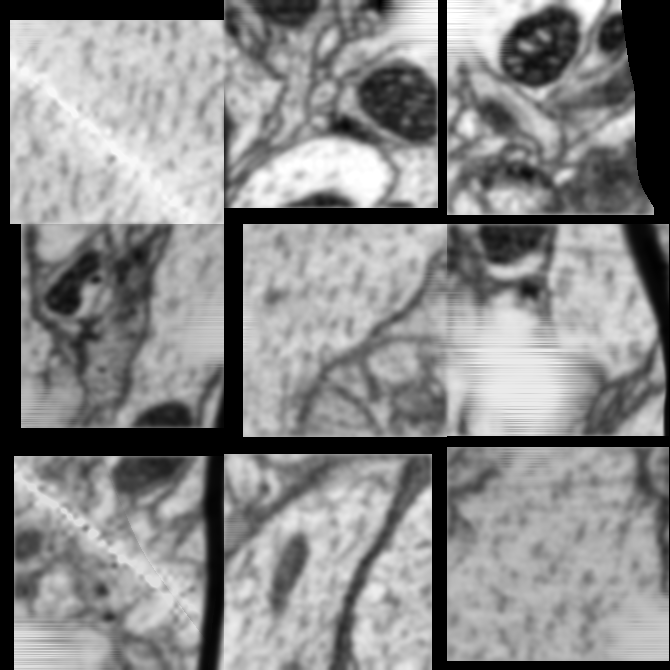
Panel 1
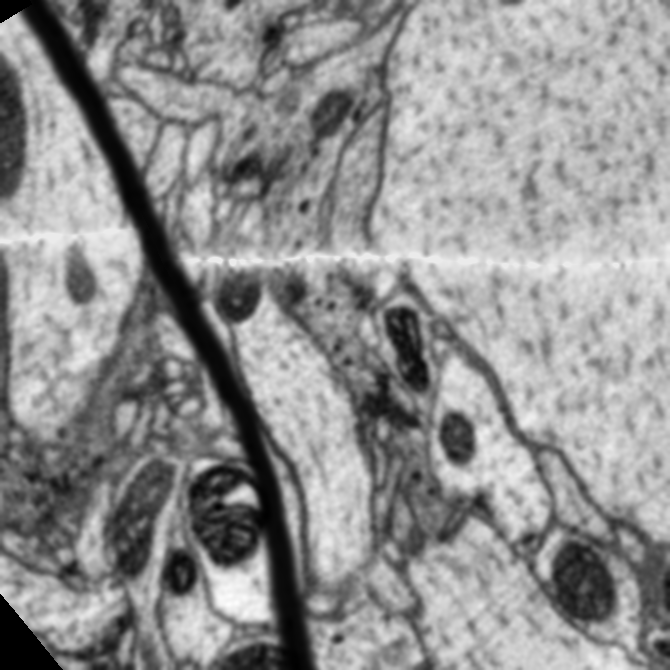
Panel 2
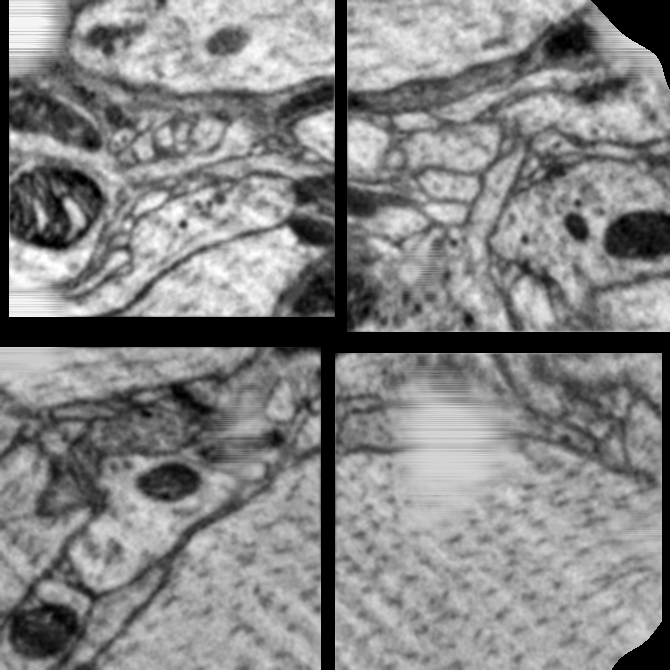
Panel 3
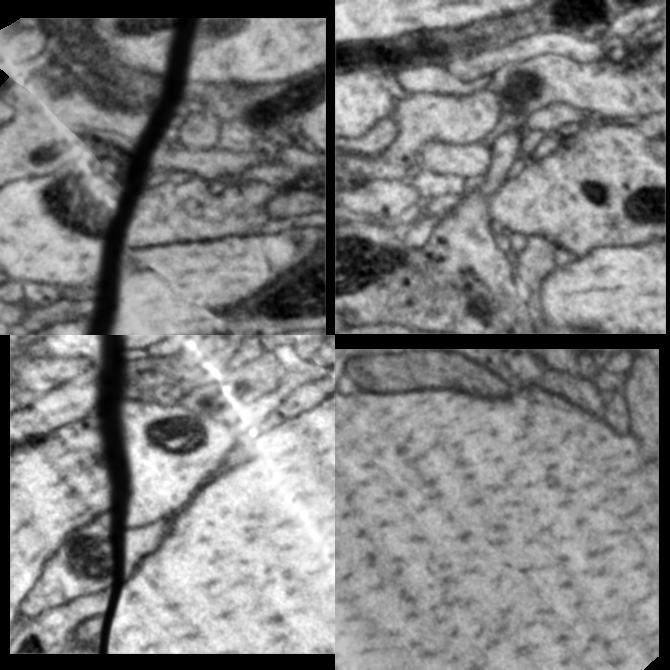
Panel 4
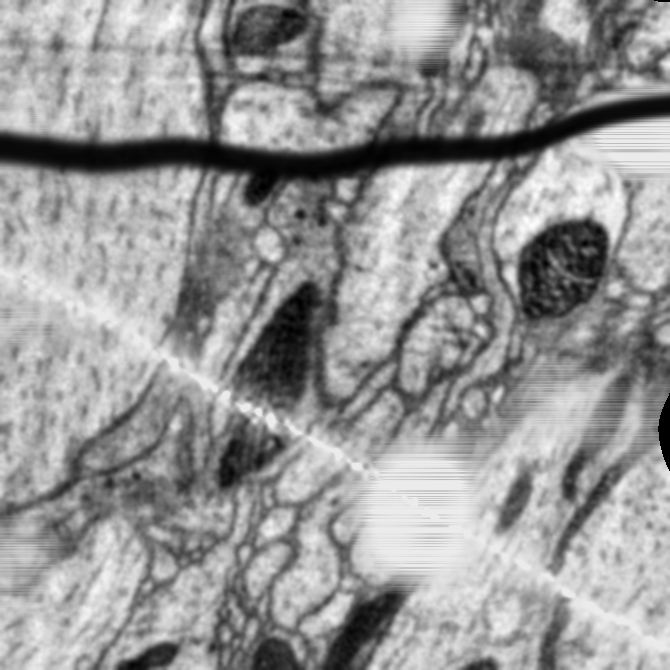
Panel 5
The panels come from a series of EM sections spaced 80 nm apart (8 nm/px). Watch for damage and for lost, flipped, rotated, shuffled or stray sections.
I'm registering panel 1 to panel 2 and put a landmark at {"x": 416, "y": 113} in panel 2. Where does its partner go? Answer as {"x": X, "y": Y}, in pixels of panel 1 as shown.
{"x": 407, "y": 236}

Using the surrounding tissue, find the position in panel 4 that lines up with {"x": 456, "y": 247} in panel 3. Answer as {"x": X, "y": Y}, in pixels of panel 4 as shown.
{"x": 460, "y": 218}

